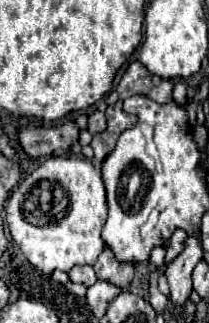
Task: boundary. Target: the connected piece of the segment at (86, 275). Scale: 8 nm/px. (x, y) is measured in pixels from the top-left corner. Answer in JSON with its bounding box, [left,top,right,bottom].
[69,266,97,286]

